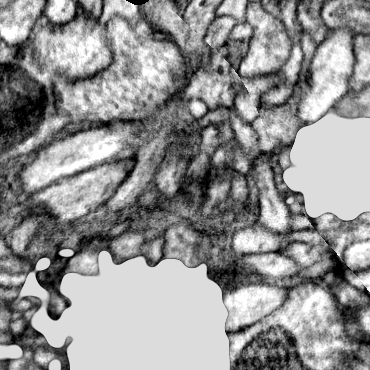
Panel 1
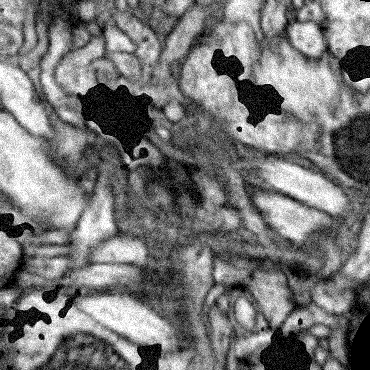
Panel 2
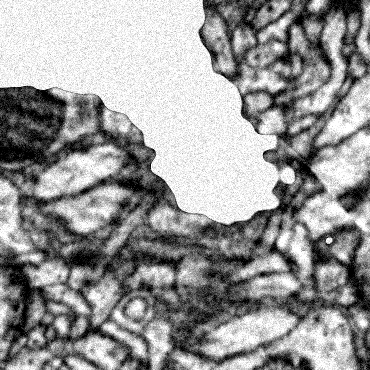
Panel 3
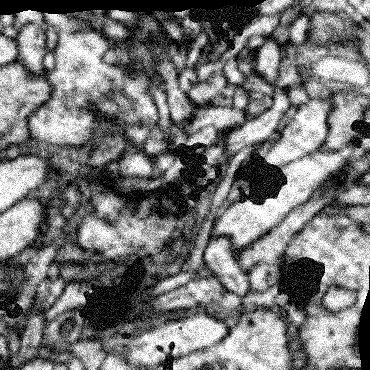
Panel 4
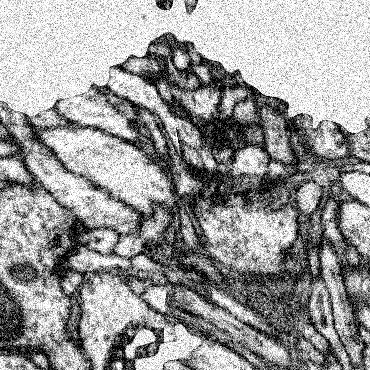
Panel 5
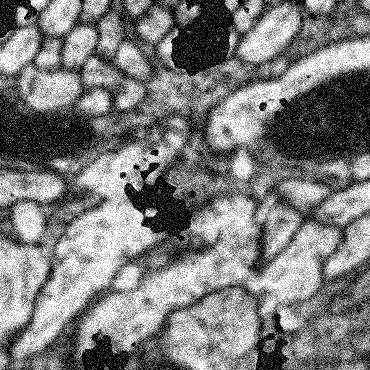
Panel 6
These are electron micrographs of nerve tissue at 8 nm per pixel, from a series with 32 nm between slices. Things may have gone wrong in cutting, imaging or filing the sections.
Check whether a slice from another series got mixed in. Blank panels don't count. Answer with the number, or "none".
6

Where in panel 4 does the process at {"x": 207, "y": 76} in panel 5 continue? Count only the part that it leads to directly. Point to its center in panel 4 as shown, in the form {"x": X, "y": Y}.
{"x": 186, "y": 79}

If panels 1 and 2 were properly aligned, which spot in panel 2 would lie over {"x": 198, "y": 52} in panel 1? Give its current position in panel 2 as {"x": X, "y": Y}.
{"x": 171, "y": 58}

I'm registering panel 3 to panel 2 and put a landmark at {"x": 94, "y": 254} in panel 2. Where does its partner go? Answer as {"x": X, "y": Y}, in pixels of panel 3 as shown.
{"x": 292, "y": 263}

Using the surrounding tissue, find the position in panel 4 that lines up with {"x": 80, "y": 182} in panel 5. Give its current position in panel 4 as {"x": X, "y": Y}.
{"x": 288, "y": 215}

